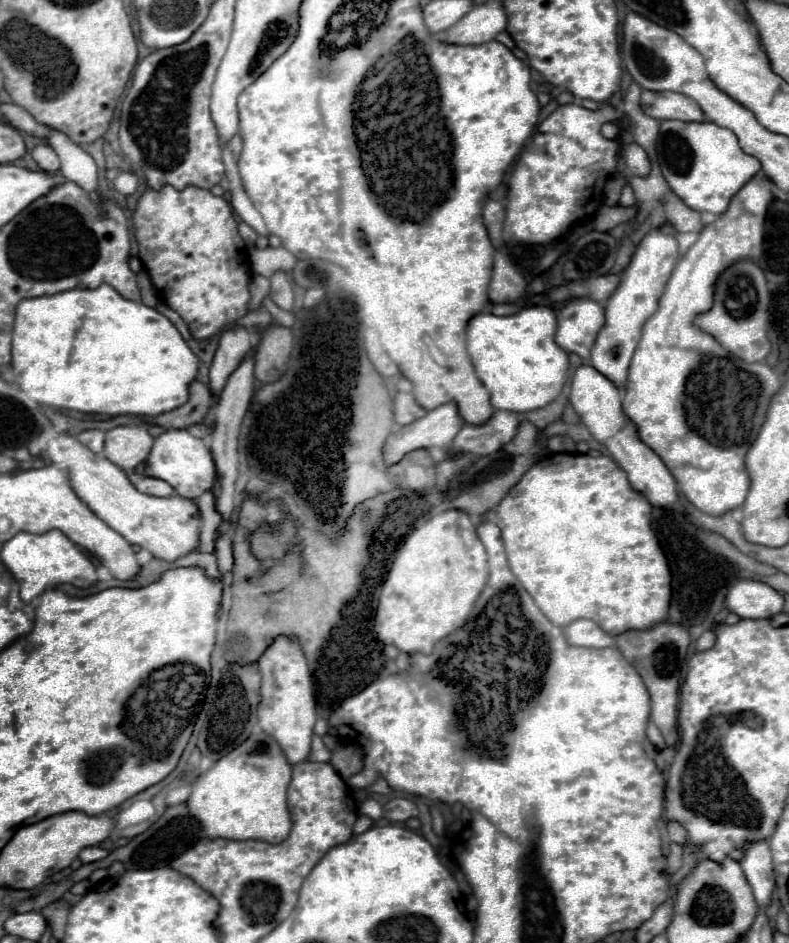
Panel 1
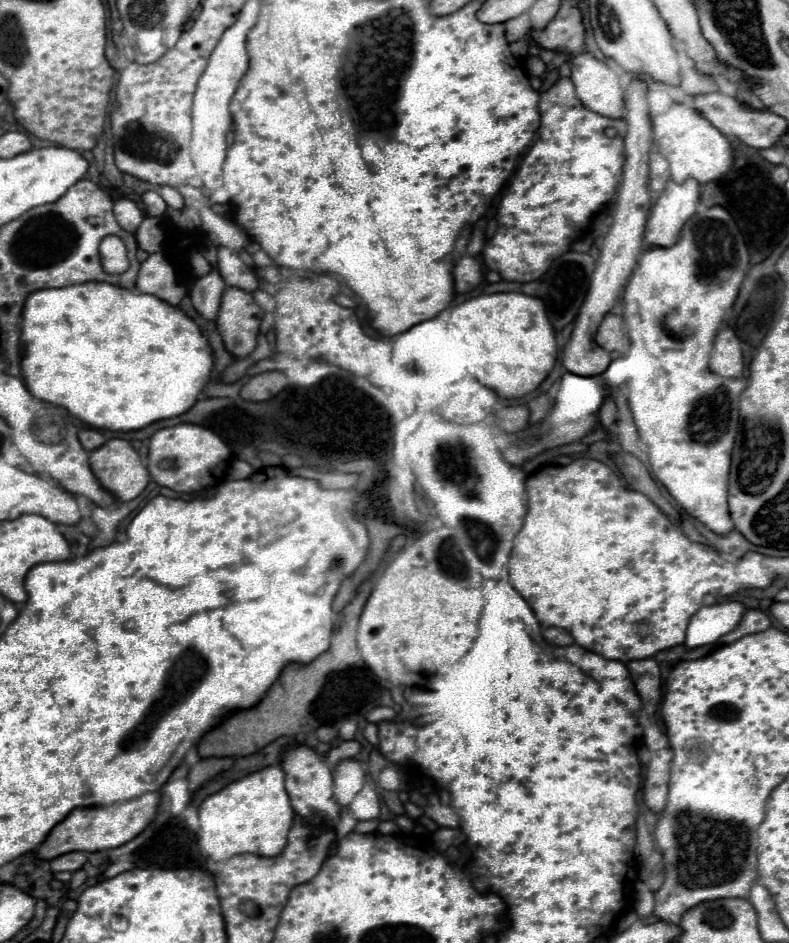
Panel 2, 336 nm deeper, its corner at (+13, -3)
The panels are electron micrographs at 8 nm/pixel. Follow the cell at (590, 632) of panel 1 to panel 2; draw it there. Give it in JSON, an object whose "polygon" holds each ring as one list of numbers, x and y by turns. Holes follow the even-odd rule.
{"polygon":[[544,628,542,636,544,636,546,642,556,644,556,646,570,646,570,644,574,644,572,636,568,636,568,632,564,632,562,628]]}

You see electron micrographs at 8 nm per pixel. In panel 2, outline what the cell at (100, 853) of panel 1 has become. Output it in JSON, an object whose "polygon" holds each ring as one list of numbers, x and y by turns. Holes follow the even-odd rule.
{"polygon":[[70,852,70,854,64,854,64,856,58,856,56,860,50,862,52,866,52,872,76,872,84,866,86,862,86,854,84,852]]}

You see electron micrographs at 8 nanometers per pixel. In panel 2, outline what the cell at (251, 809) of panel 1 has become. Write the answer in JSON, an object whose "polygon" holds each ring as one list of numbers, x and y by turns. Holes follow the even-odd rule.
{"polygon":[[268,766,226,784,220,792,204,800,198,816,200,816,198,846,214,862,222,862,236,854,246,852,258,856,278,856,286,846,286,836,294,820,294,810,284,790,282,768]]}

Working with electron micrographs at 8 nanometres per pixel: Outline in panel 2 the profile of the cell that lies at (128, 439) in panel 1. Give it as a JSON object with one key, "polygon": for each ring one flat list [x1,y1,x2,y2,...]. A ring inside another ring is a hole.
{"polygon":[[112,438,90,452,90,466,100,484,120,502,134,500,150,482,148,470,128,440]]}

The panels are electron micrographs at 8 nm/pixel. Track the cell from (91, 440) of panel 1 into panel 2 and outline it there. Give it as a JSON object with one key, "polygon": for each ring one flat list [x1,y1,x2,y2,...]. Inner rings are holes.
{"polygon":[[84,428,84,430,80,430,80,432,78,432,78,440,80,440,80,444,84,446,84,450,88,450,88,452,106,442,106,438,104,438,98,430,94,430,94,428]]}

